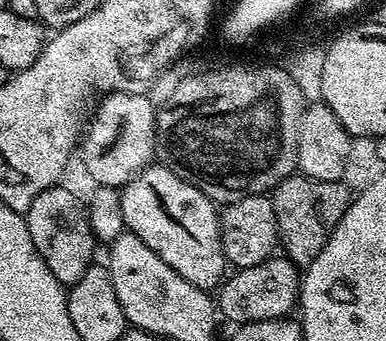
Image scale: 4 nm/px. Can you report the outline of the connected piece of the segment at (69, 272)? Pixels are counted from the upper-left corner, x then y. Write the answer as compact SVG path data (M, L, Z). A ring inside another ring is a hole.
M54 186L43 190L43 194L39 194L35 202L31 202L24 218L29 225L31 242L35 242L35 250L39 250L43 262L47 262L47 270L55 274L60 284L68 286L79 282L79 278L83 278L83 270L87 270L94 263L95 241L86 201L61 187Z

